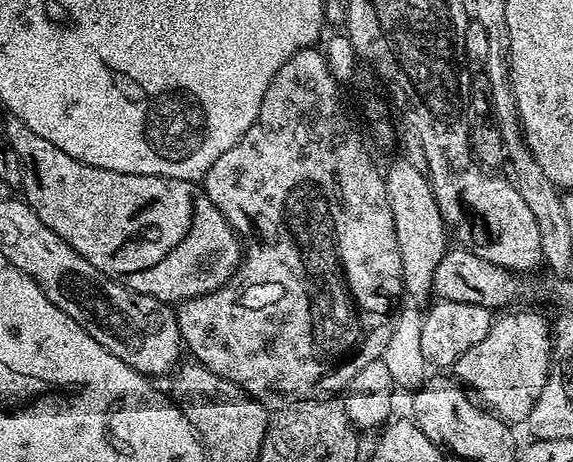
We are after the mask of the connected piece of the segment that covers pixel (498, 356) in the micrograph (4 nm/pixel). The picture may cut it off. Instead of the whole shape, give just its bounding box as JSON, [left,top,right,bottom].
[451,309,553,425]

